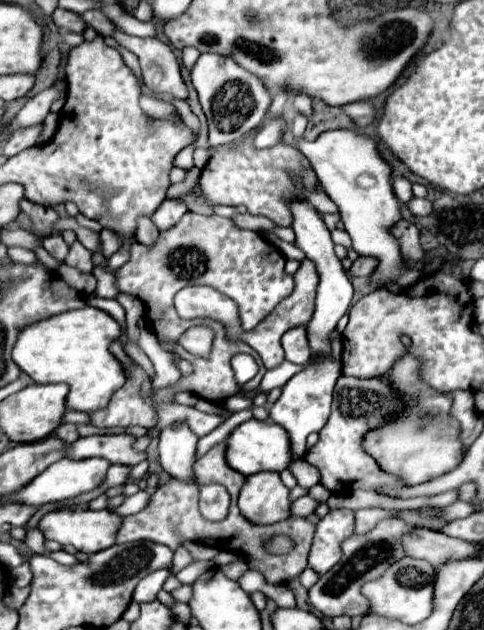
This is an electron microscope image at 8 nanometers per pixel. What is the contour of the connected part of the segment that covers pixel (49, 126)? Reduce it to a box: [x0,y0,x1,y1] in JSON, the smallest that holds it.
[38,113,58,145]

